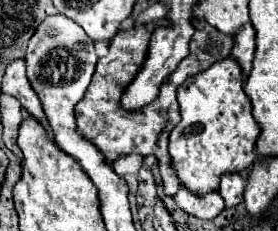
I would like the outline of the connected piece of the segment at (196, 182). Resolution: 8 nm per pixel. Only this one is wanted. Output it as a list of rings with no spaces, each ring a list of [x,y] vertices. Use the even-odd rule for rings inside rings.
[[[242,26],[234,36],[232,58],[214,62],[208,70],[188,78],[178,88],[180,122],[170,132],[170,156],[178,170],[180,184],[190,188],[194,194],[206,194],[218,190],[220,176],[226,172],[242,172],[250,162],[256,160],[256,140],[260,126],[252,116],[252,106],[244,94],[244,78],[252,68],[256,42],[254,26]],[[240,64],[240,66],[238,66]],[[244,72],[244,76],[242,76]]]

